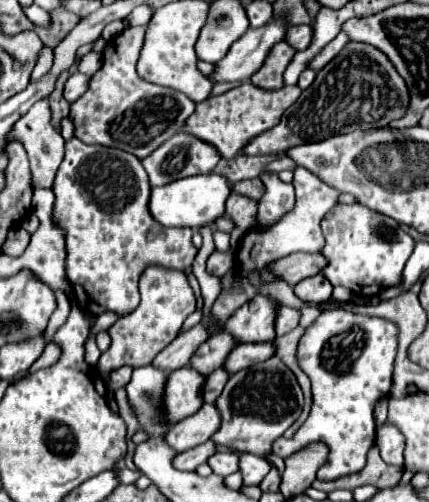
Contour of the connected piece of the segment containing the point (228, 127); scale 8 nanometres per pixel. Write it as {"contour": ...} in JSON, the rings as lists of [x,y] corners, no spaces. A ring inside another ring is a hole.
{"contour":[[[245,82],[221,96],[211,96],[209,100],[203,100],[197,104],[195,112],[189,116],[183,132],[189,132],[201,140],[211,142],[217,146],[223,158],[235,158],[241,154],[245,144],[259,136],[261,132],[271,130],[279,124],[283,112],[301,96],[299,86],[285,86],[281,90],[261,90],[253,86],[251,82]]]}

